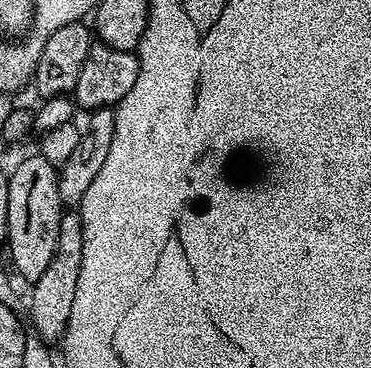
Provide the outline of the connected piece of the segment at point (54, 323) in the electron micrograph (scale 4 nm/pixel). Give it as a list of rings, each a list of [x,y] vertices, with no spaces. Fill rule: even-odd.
[[[74,210],[65,211],[60,220],[56,253],[52,264],[44,268],[39,278],[33,279],[30,290],[30,322],[33,333],[47,344],[54,344],[66,333],[66,321],[72,316],[72,300],[76,300],[76,280],[80,276],[83,255],[83,226],[81,215]]]

